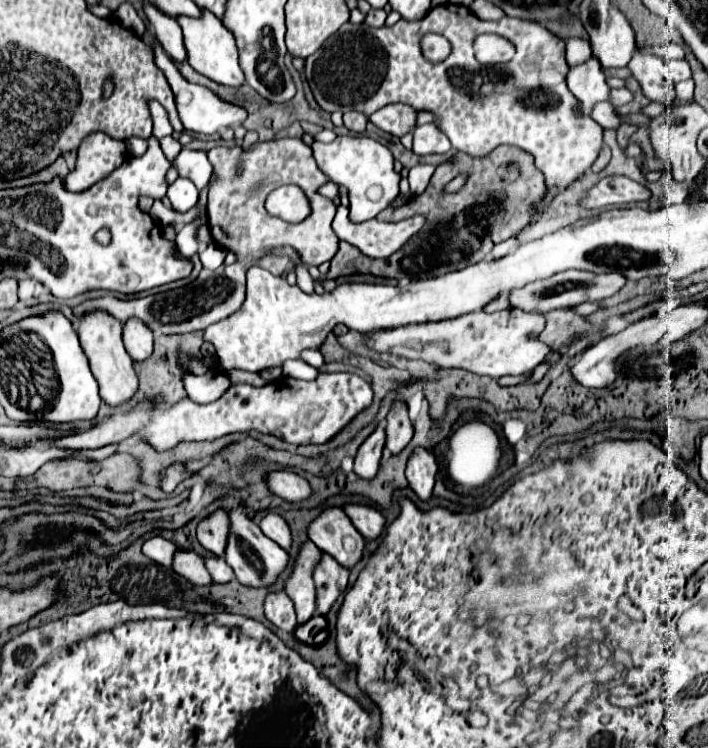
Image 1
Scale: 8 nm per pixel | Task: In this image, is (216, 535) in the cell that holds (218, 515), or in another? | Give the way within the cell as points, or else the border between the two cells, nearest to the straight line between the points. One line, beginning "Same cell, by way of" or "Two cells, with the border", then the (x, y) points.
Same cell, by way of (216, 525)

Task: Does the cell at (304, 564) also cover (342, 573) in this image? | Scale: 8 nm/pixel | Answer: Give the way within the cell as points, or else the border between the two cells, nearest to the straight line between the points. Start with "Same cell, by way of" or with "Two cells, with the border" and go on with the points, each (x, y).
Two cells, with the border (315, 615), (315, 586), (313, 579), (311, 579), (311, 573), (314, 571), (314, 566), (318, 563), (319, 557), (321, 556), (321, 551)

